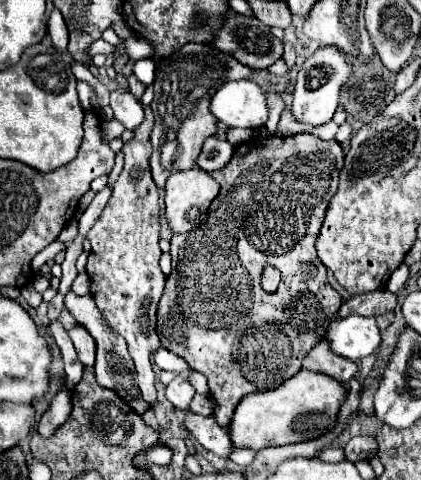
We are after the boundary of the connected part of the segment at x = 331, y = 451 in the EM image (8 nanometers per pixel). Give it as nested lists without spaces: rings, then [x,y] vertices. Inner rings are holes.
[[[326,448],[326,450],[320,450],[316,454],[316,458],[320,458],[322,462],[342,462],[346,460],[344,458],[344,452],[340,448]]]

